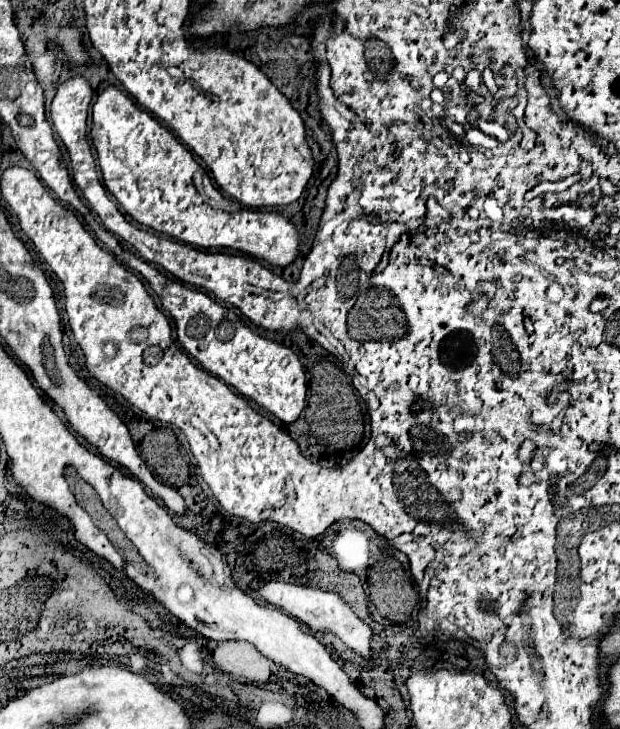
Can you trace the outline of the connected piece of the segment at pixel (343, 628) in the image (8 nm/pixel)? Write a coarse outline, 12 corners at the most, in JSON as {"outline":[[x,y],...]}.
{"outline":[[277,580],[265,602],[371,659],[372,631],[339,594]]}

